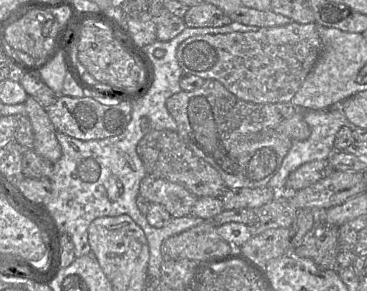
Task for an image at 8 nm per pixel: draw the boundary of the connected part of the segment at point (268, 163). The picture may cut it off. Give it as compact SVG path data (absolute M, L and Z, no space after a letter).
M214 79L204 80L203 85L196 90L182 90L173 94L167 99L166 107L177 123L179 137L198 157L218 171L228 189L267 186L292 145L290 138L276 132L283 118L274 104L254 104L240 100Z

